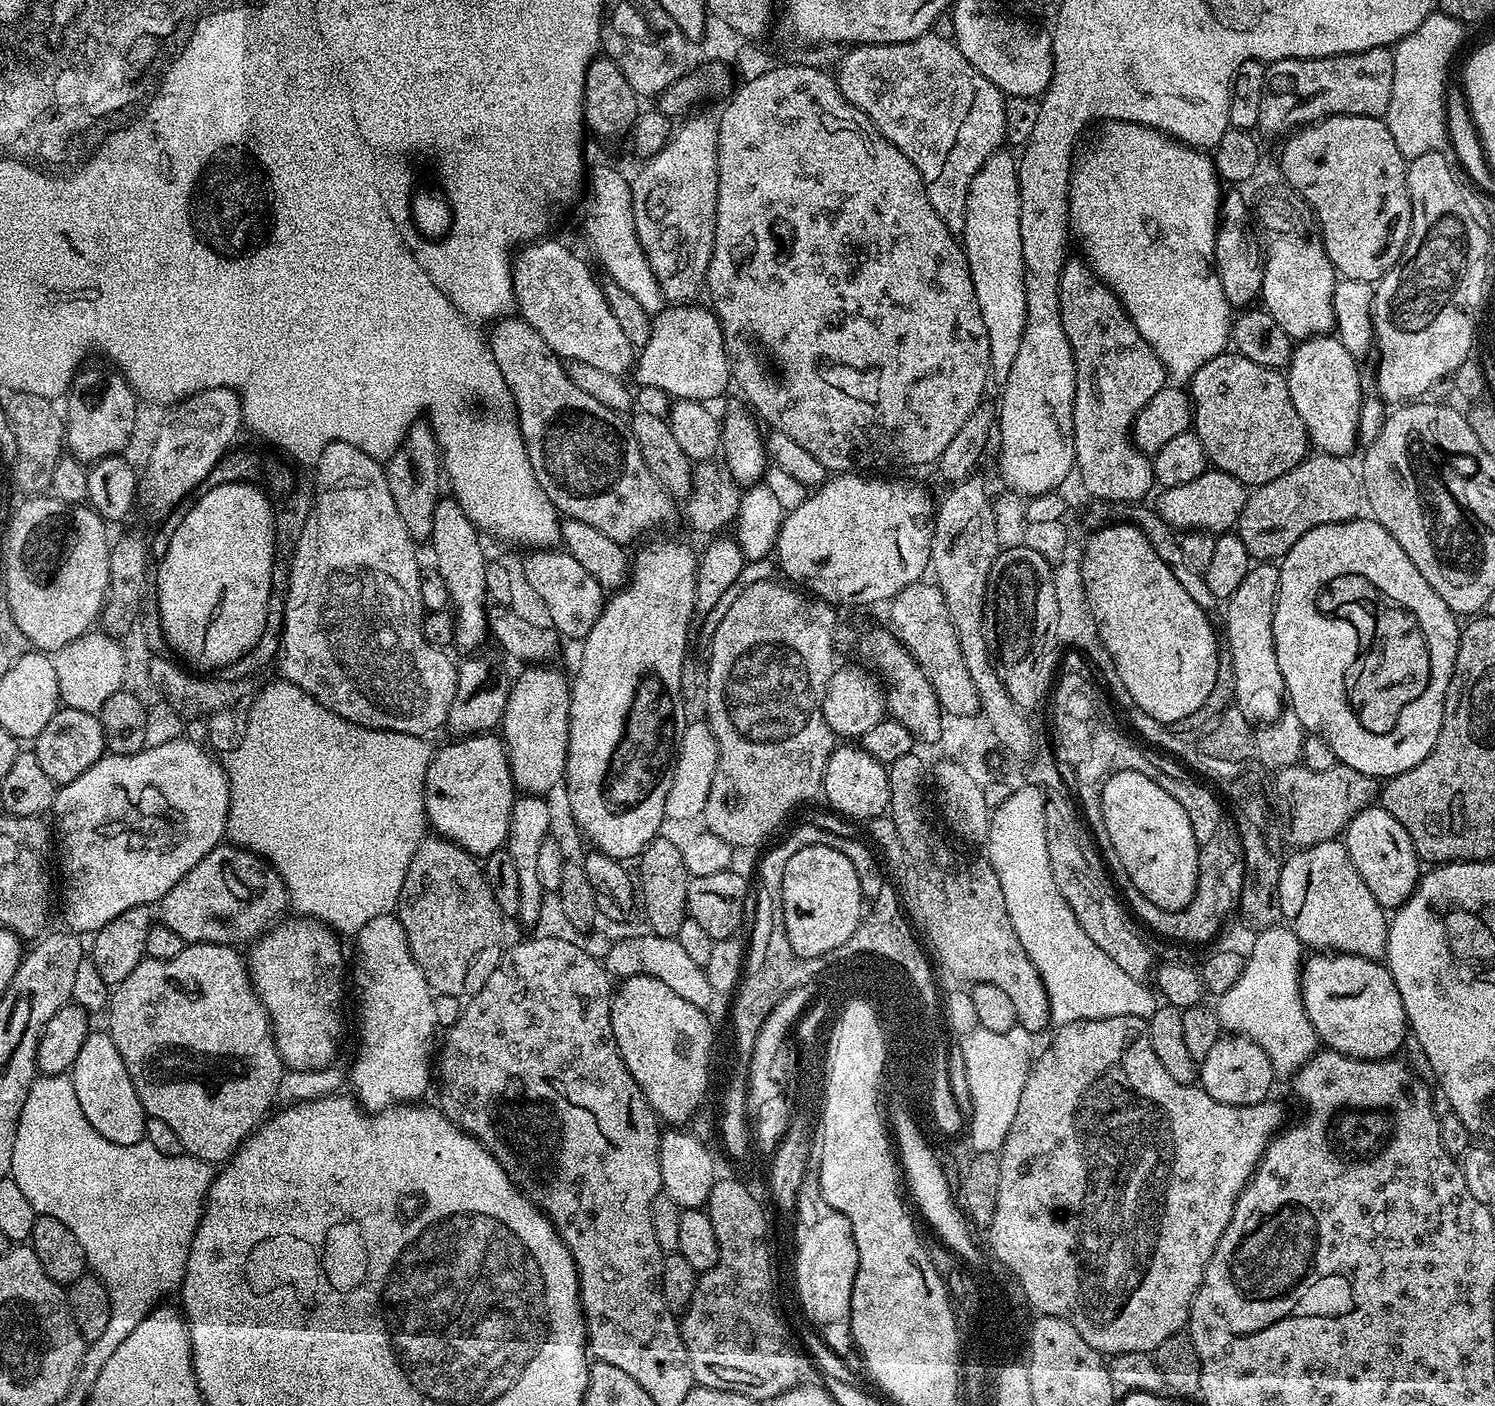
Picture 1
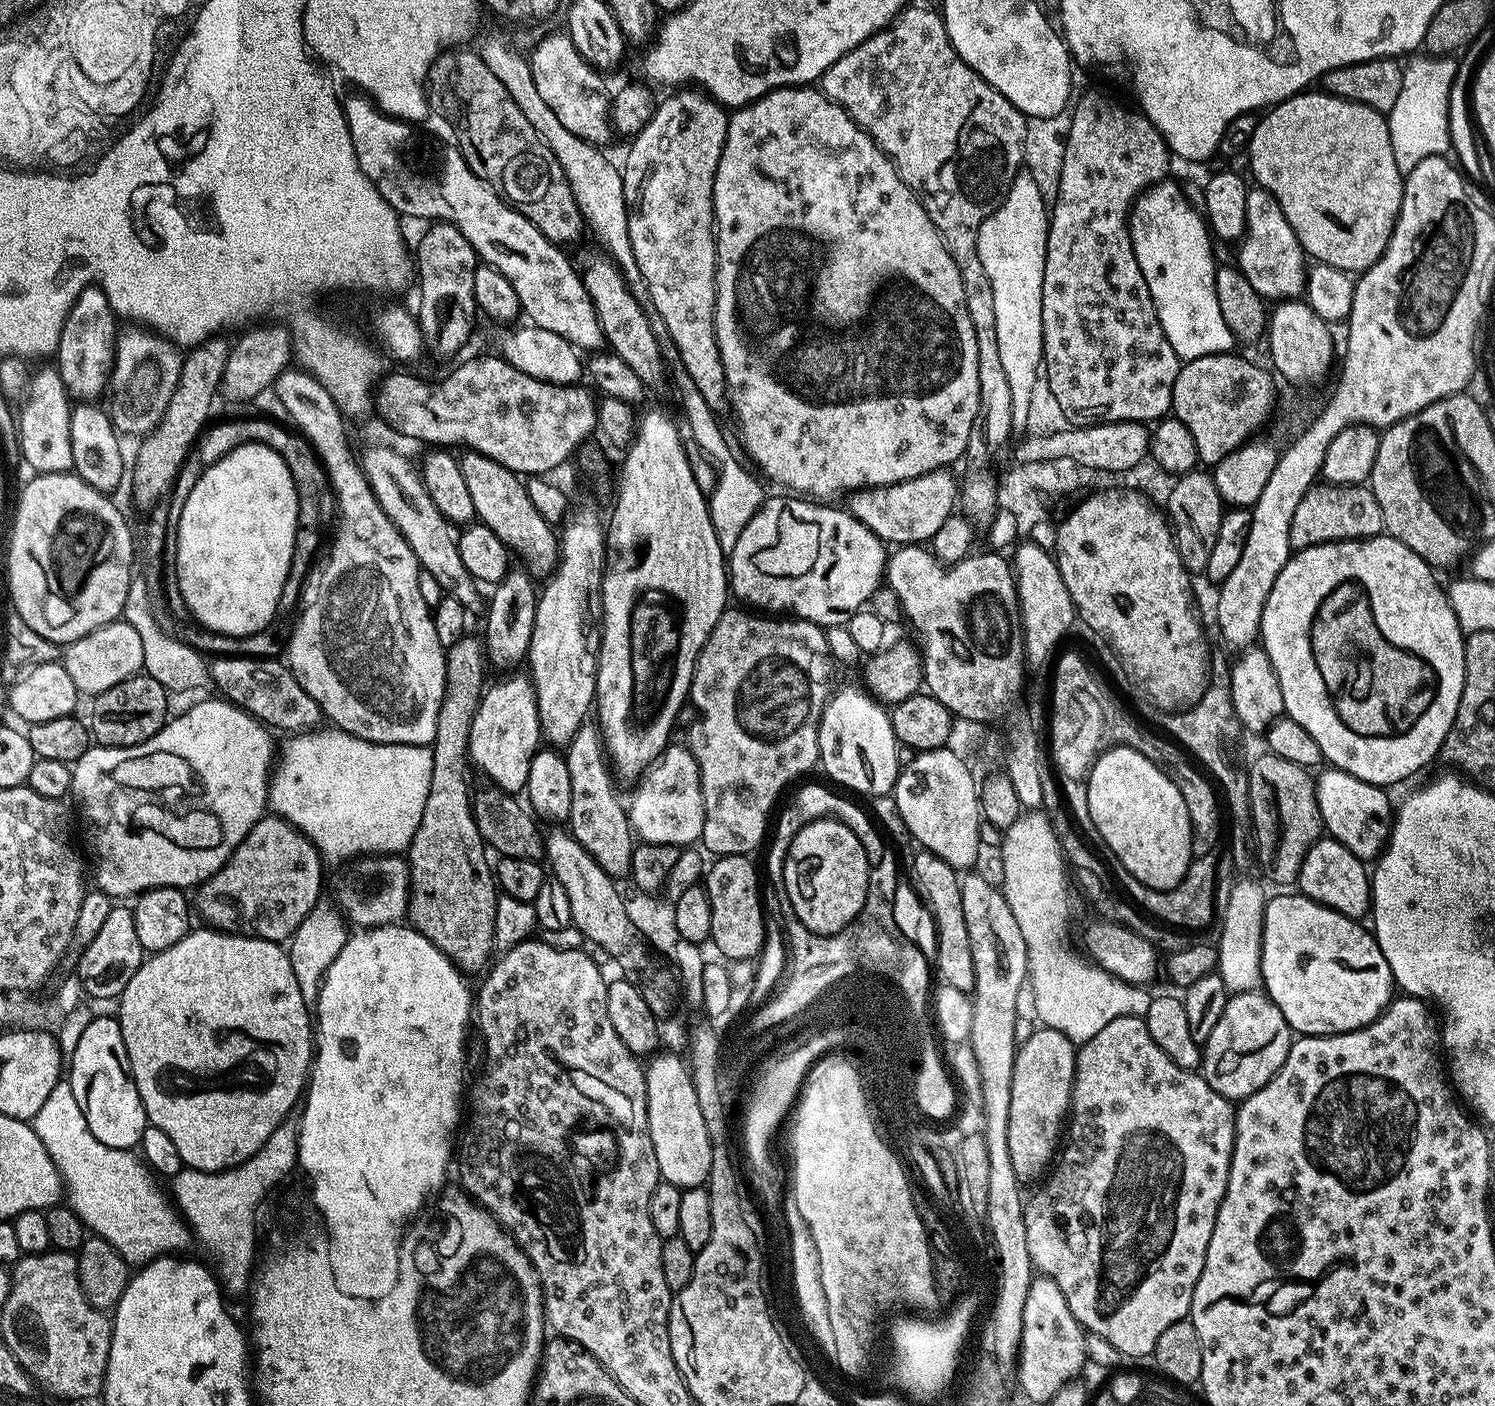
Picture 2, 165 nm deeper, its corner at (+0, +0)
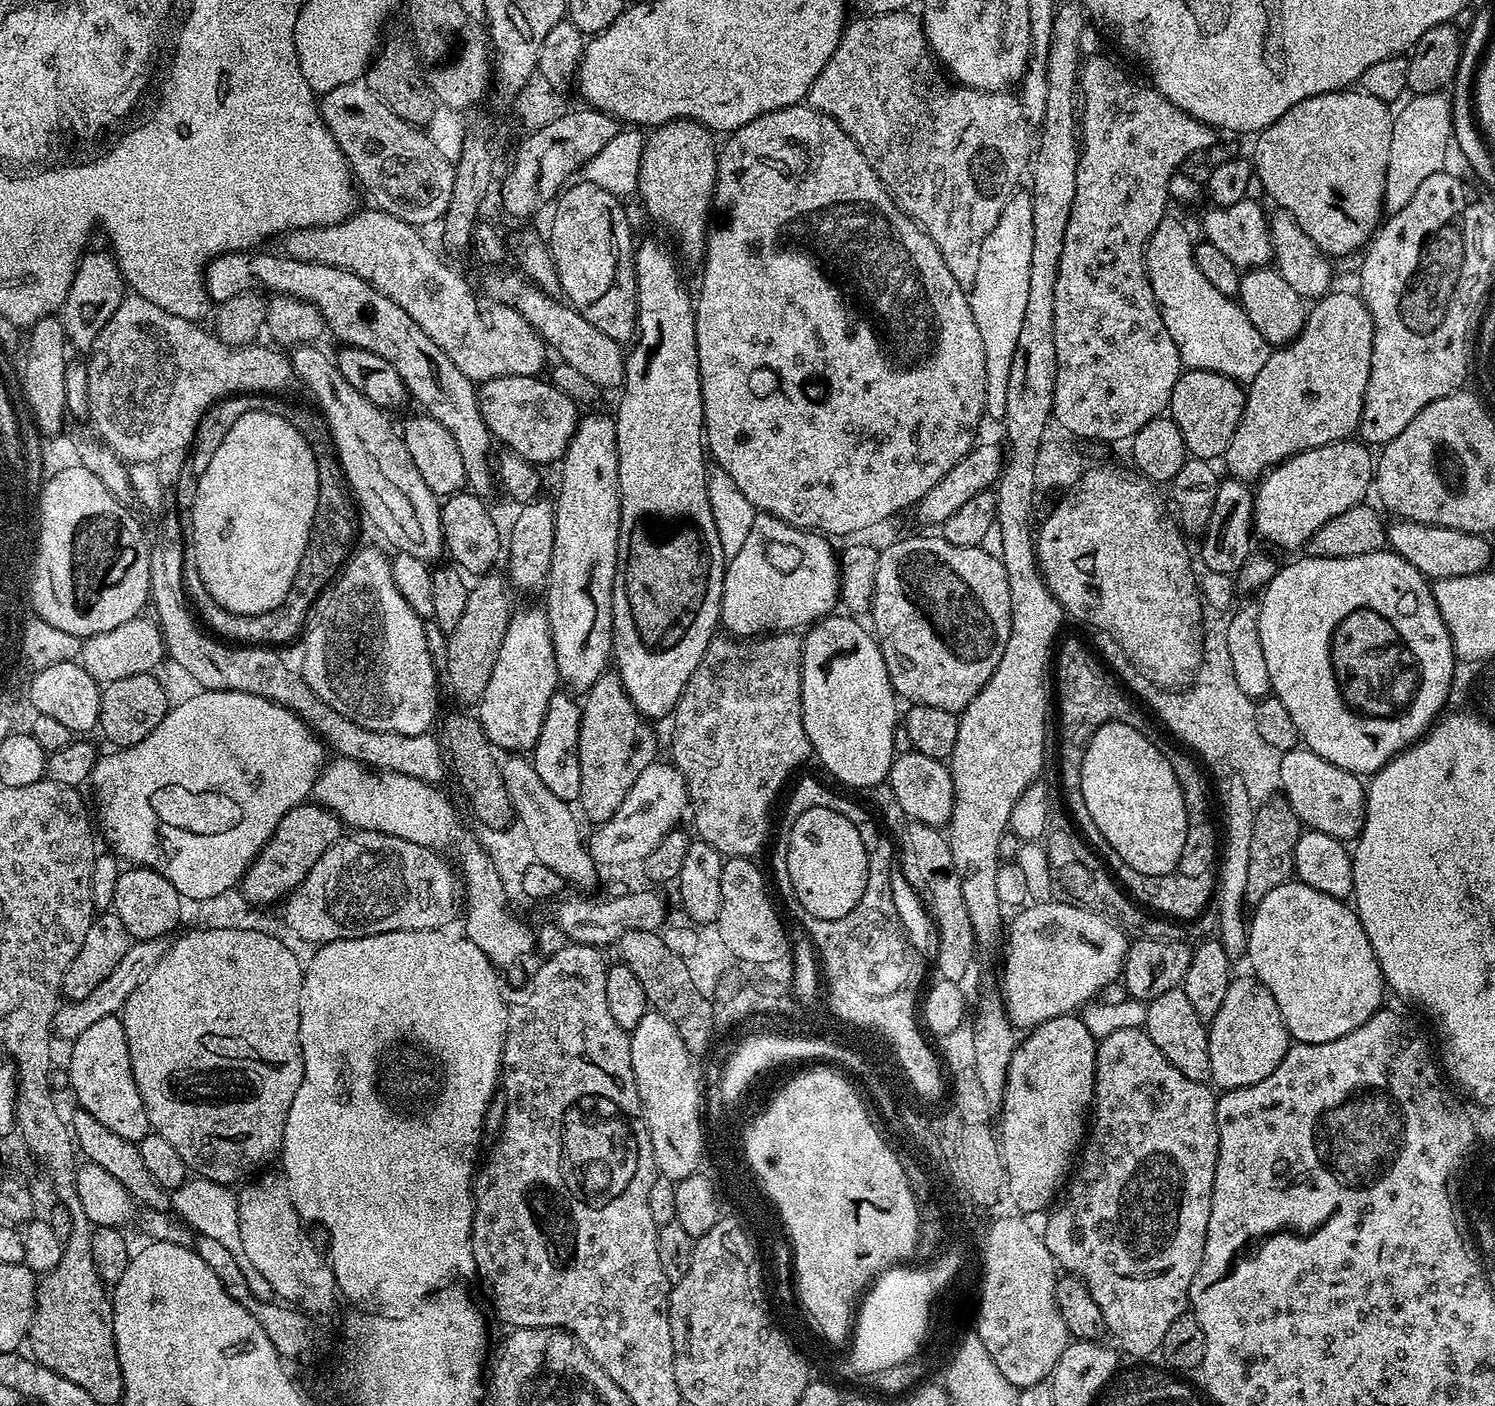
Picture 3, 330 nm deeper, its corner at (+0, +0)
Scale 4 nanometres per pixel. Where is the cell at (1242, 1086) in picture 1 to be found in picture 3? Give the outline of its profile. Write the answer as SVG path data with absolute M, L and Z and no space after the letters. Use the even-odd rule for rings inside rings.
M1237 975L1215 1018L1209 1021L1211 1083L1221 1091L1260 1082L1277 1068L1292 1039L1270 990L1255 975Z

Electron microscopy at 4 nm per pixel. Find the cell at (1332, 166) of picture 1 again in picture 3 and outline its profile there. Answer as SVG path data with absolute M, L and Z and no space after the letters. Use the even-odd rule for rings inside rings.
M1362 90L1308 96L1255 137L1254 176L1258 184L1272 195L1275 207L1288 212L1328 258L1359 253L1382 223L1394 119L1393 109L1388 108L1385 101Z

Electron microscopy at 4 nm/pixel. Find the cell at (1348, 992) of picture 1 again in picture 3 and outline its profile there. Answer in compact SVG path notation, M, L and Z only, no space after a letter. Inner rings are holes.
M1293 878L1287 884L1274 886L1260 904L1255 905L1248 925L1248 951L1246 960L1252 963L1251 971L1270 990L1278 1010L1293 1041L1302 1044L1334 1042L1350 1030L1358 1030L1385 1003L1386 985L1374 946L1362 930L1351 903L1322 894Z

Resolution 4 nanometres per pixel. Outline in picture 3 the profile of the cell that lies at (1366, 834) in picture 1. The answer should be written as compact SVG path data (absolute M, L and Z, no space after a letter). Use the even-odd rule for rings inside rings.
M1297 746L1280 757L1280 787L1305 829L1330 834L1345 842L1355 841L1364 825L1365 785L1355 772L1347 772L1314 754L1306 746Z

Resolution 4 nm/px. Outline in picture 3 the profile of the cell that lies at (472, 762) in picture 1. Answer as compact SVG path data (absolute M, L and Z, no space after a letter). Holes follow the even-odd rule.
M543 607L524 608L521 612L520 609L513 611L512 622L508 625L506 638L502 642L502 650L498 650L498 662L494 662L494 674L490 674L490 683L478 702L478 719L490 742L494 742L501 750L509 748L507 751L512 754L520 754L535 748L536 739L542 730L542 722L548 713L548 703L557 690L558 673L547 611Z

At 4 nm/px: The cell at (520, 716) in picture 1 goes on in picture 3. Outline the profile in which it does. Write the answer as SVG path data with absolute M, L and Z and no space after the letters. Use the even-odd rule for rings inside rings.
M600 412L590 413L585 420L583 417L559 468L560 493L554 496L554 558L546 581L546 611L559 679L563 683L565 680L569 689L577 688L572 690L584 694L602 673L609 671L613 659L612 591L616 562L612 557L620 537L615 419ZM591 556L597 556L597 560L591 560Z

